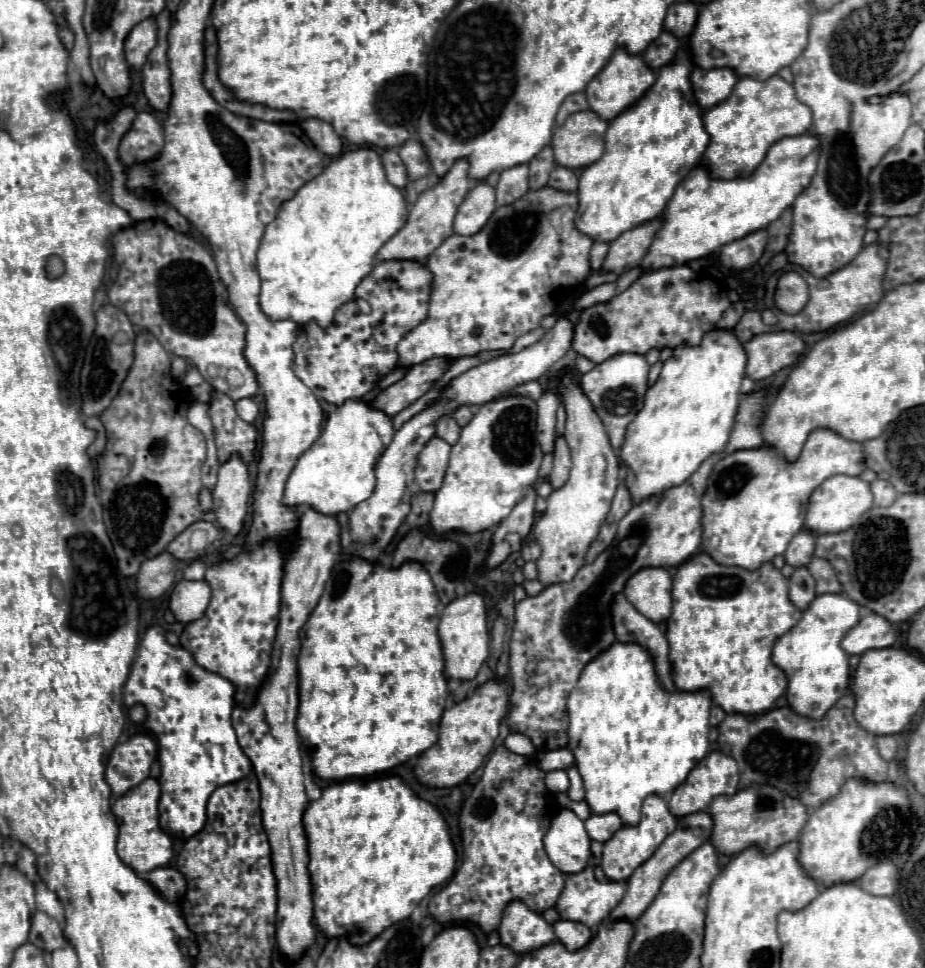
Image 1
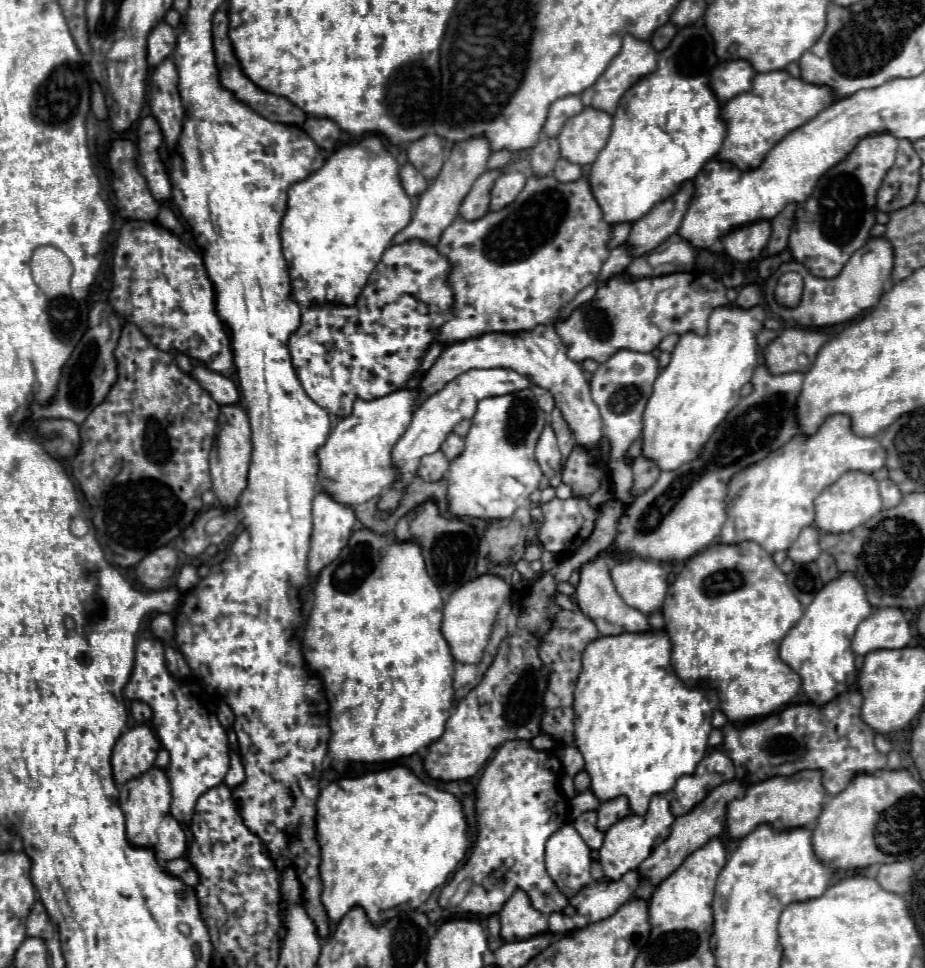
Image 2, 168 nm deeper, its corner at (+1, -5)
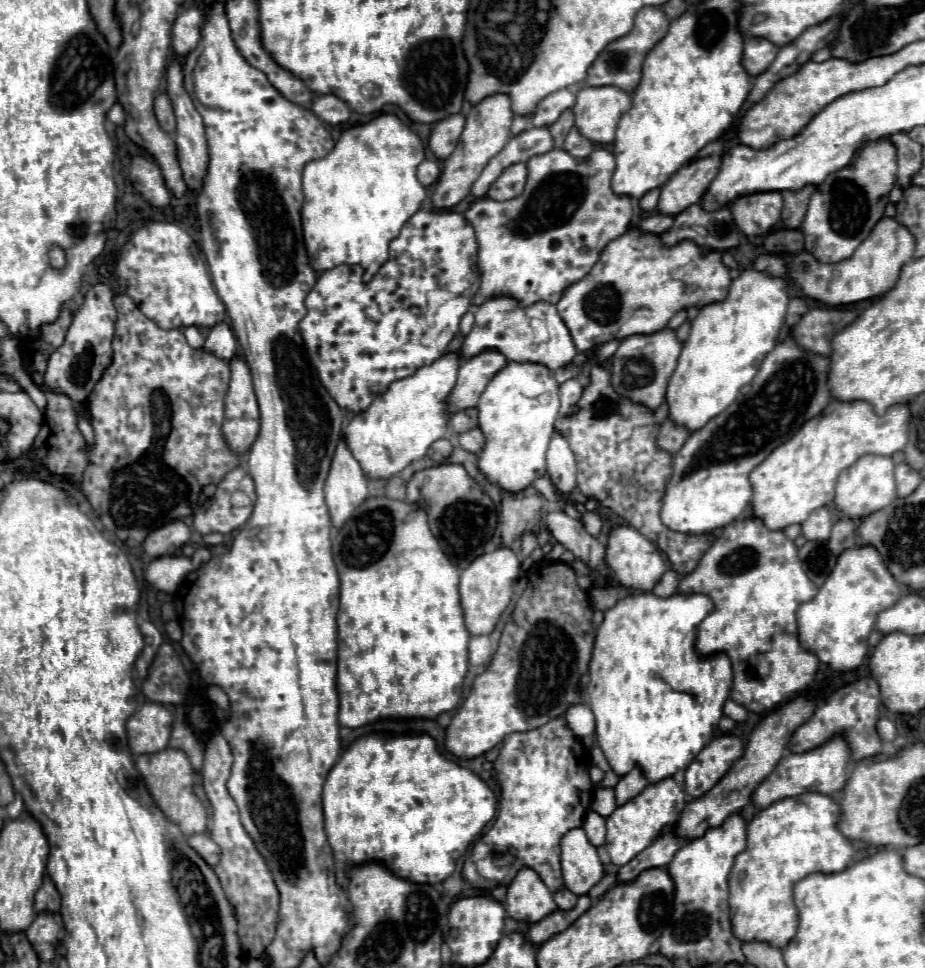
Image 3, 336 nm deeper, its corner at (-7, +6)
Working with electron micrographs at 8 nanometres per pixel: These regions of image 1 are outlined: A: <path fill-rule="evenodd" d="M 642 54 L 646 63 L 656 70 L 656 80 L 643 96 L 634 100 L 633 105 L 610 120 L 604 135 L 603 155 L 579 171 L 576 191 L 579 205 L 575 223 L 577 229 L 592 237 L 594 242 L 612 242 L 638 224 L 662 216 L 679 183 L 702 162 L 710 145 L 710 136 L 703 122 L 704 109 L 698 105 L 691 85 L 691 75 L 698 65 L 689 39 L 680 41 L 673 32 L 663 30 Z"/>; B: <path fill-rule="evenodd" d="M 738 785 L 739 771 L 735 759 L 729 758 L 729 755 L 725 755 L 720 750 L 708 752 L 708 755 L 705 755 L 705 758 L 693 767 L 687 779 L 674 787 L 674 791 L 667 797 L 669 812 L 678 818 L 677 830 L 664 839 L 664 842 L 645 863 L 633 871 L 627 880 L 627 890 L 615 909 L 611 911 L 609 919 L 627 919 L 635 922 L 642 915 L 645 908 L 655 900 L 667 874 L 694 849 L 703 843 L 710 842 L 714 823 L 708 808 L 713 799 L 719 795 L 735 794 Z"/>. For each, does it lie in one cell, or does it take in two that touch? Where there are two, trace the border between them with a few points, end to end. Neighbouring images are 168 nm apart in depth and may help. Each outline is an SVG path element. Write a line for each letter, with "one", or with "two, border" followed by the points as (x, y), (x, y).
A: two, border (681, 41), (673, 57), (656, 70)
B: two, border (707, 810), (692, 812), (678, 819)

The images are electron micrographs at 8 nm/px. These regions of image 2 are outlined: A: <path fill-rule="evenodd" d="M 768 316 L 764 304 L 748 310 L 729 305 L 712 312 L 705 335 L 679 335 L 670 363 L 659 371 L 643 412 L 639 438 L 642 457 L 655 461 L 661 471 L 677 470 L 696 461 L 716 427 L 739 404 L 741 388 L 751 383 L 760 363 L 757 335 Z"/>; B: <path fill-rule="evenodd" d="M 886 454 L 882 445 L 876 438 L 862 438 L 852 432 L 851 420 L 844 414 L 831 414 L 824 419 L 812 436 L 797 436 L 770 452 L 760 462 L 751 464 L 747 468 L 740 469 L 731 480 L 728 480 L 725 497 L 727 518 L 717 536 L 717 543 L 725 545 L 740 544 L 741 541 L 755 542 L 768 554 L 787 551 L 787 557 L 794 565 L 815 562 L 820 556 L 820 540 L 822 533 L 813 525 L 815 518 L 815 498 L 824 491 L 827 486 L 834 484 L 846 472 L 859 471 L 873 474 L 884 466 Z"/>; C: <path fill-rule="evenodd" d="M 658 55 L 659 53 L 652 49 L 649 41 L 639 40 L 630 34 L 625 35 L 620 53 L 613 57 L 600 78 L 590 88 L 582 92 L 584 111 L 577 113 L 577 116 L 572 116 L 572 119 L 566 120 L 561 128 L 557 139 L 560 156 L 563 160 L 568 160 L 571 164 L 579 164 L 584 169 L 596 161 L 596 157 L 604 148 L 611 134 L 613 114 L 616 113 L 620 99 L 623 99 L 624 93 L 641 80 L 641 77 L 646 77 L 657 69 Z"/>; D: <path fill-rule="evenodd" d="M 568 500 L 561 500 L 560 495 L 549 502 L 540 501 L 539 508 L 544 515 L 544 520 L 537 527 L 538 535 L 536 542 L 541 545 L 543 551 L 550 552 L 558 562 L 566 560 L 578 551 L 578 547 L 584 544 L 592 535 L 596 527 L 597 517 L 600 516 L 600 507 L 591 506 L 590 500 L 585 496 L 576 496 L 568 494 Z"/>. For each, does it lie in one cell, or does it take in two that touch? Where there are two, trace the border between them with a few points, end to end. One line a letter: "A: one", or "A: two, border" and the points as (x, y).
A: one
B: two, border (812, 525), (807, 525), (787, 550)
C: two, border (585, 107), (598, 108), (612, 115)
D: one

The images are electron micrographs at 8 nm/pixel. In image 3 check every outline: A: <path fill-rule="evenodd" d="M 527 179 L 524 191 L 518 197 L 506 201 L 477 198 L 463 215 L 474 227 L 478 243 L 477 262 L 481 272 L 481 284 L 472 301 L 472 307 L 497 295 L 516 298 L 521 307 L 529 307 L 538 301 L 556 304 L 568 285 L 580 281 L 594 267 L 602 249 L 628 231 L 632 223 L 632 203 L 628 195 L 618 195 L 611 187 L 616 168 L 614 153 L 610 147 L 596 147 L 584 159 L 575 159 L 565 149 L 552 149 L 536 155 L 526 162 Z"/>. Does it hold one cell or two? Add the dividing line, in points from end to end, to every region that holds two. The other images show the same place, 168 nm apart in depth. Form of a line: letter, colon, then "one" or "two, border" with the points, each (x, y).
A: one

